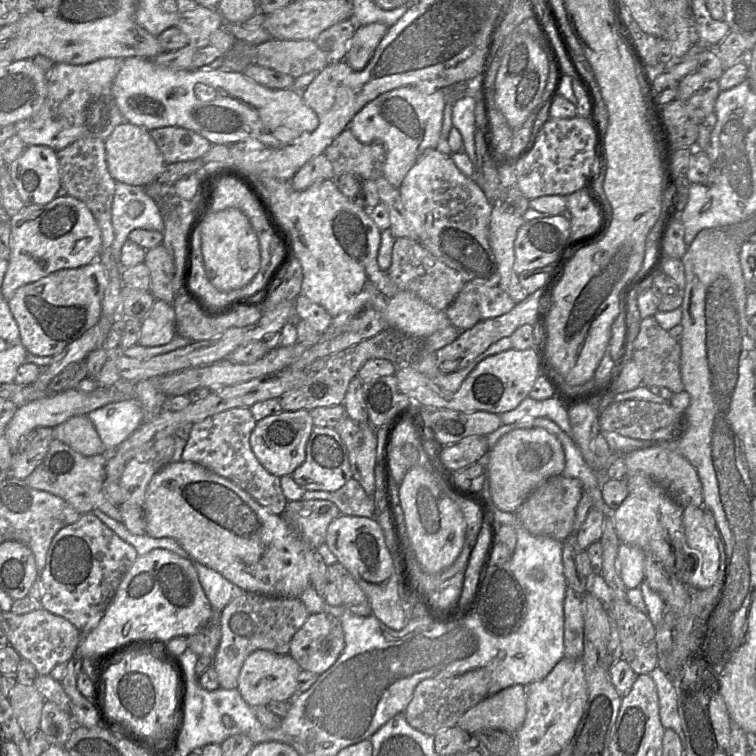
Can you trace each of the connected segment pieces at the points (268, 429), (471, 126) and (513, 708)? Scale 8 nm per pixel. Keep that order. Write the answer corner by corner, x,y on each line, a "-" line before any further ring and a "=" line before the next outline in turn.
308,410
282,411
256,422
250,435
250,446
259,463
269,473
278,477
291,475
305,460
305,448
313,427
=
466,96
457,100
452,105
452,125
457,128
462,136
463,151
468,155
471,162
476,162
475,151
475,101
=
509,686
468,709
456,726
469,734
483,729
517,732
526,716
526,687

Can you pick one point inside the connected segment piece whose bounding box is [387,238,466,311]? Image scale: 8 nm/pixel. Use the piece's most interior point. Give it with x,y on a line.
413,268

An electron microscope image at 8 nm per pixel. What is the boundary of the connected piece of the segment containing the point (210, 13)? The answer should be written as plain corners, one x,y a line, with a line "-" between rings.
202,6
182,13
175,25
186,35
188,45
196,49
210,45
210,35
223,26
223,18
217,9

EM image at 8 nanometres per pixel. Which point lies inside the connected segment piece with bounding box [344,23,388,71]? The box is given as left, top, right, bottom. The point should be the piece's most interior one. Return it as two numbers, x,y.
366,38

